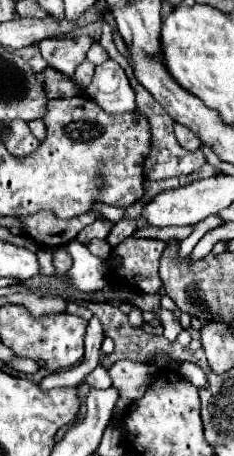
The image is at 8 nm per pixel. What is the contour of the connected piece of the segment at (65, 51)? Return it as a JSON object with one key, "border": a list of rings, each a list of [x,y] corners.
{"border":[[[67,37],[67,39],[43,39],[39,43],[43,59],[49,63],[49,67],[57,69],[65,77],[73,77],[75,67],[85,59],[87,49],[91,47],[93,37]]]}

